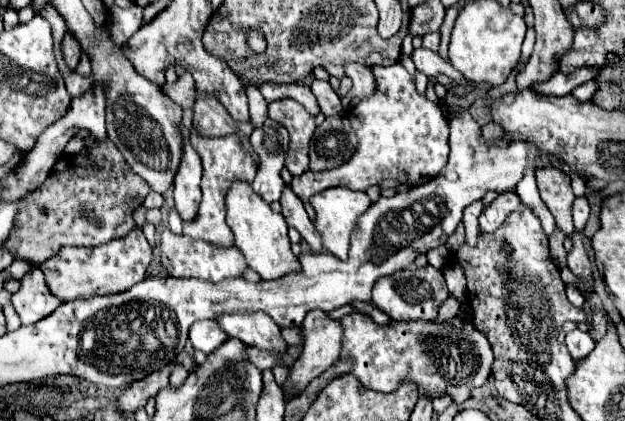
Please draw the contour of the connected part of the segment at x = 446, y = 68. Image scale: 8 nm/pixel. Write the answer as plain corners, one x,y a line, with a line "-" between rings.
422,46
422,48
416,48
416,50
412,52
412,60
414,60
416,68
418,68
420,72
424,72
428,78
432,78
432,76
436,76
436,74
445,74
452,81
458,82
458,84
466,83
466,79
460,72
453,68
450,62
442,60
436,52
426,50
424,46

